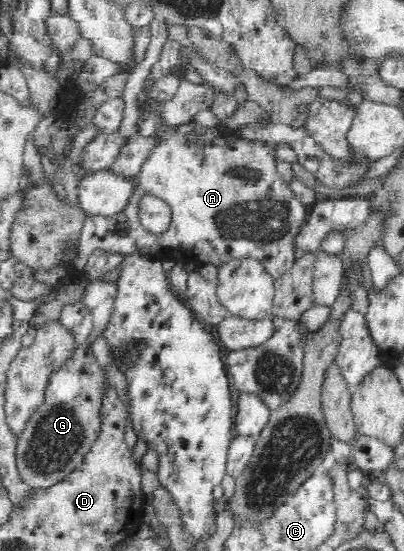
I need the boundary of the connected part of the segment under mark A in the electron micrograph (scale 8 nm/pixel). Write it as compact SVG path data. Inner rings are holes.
M193 120L181 126L165 125L154 133L160 136L161 144L151 152L151 156L143 164L137 192L131 195L127 208L117 216L87 216L78 238L75 258L71 262L70 270L78 275L82 274L87 258L99 248L115 259L123 255L144 255L160 262L165 260L186 262L196 265L197 268L207 263L219 267L233 259L253 258L263 264L274 280L280 279L290 271L298 257L295 236L305 227L310 209L293 195L290 186L287 186L276 170L275 147L242 140L227 128L208 129L197 125ZM234 167L247 167L259 171L259 175L263 178L257 184L242 182L231 173ZM151 195L164 200L172 213L169 229L158 235L145 230L139 219L140 200Z

